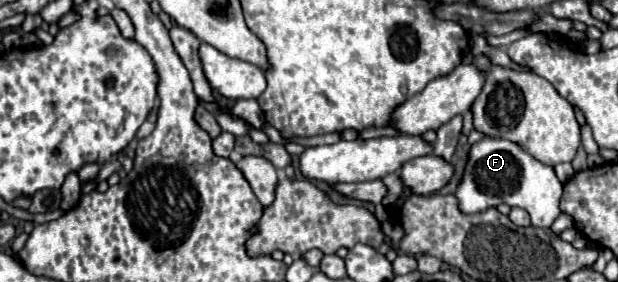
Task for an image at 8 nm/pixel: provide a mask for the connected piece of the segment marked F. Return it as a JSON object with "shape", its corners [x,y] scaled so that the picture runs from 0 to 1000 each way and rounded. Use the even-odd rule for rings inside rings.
{"shape":[[[783,482],[777,504],[761,518],[751,624],[735,695],[741,709],[744,752],[751,759],[773,759],[799,738],[812,702],[816,723],[835,723],[838,738],[851,745],[861,773],[861,801],[890,809],[906,759],[903,716],[909,695],[909,645],[903,638],[893,589],[864,567],[841,511],[816,489]]]}

